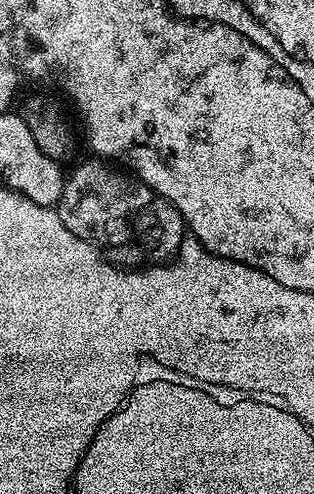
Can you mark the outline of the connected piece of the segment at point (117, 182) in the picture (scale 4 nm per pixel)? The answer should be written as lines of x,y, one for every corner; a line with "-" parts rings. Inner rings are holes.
90,159
84,164
77,165
64,179
63,193
57,205
61,222
65,222
65,226
73,230
73,234
77,234
77,238
95,245
116,266
139,266
144,262
151,266
159,266
170,261
178,253
185,239
183,215
169,201
157,196
151,187
134,175
102,159

